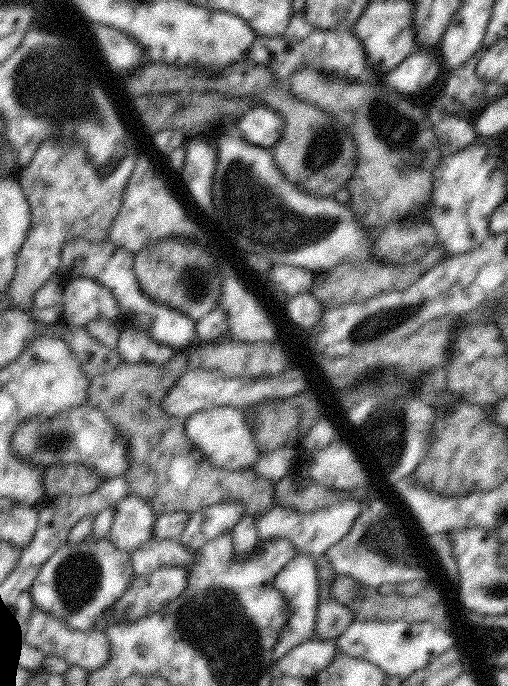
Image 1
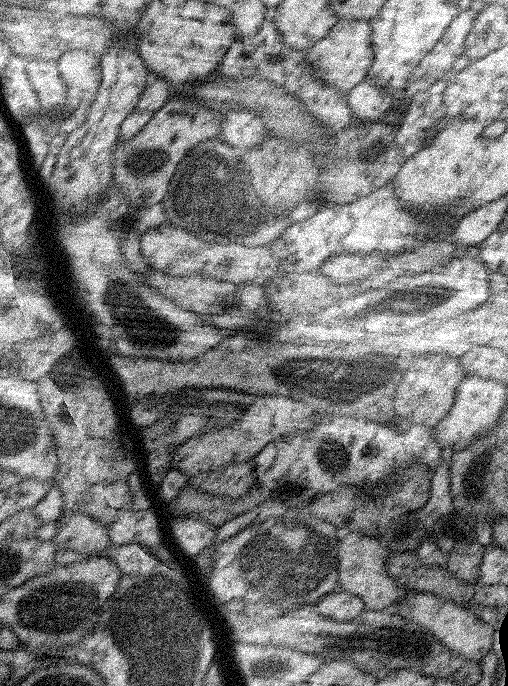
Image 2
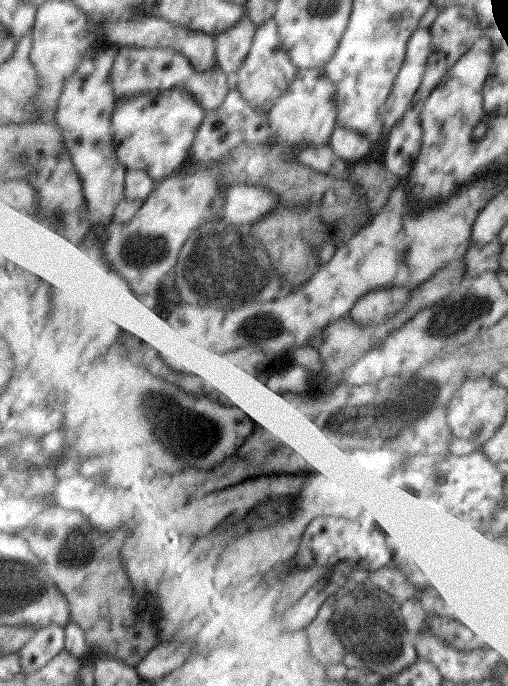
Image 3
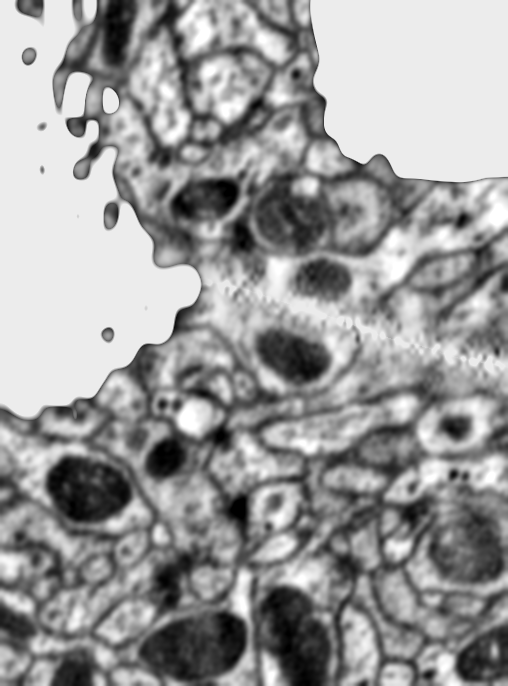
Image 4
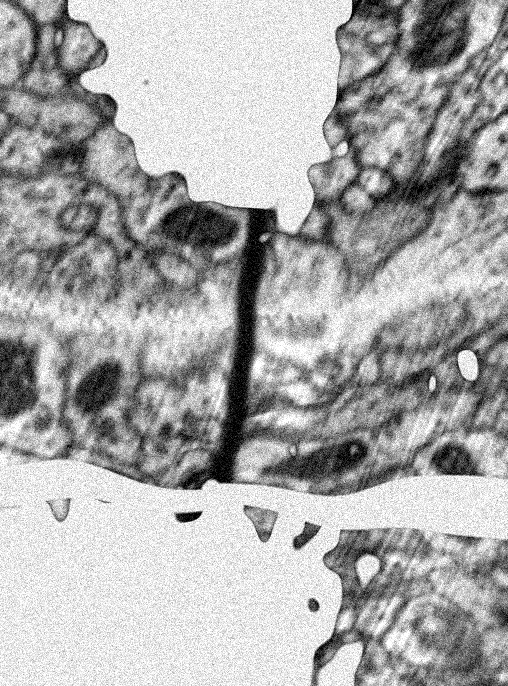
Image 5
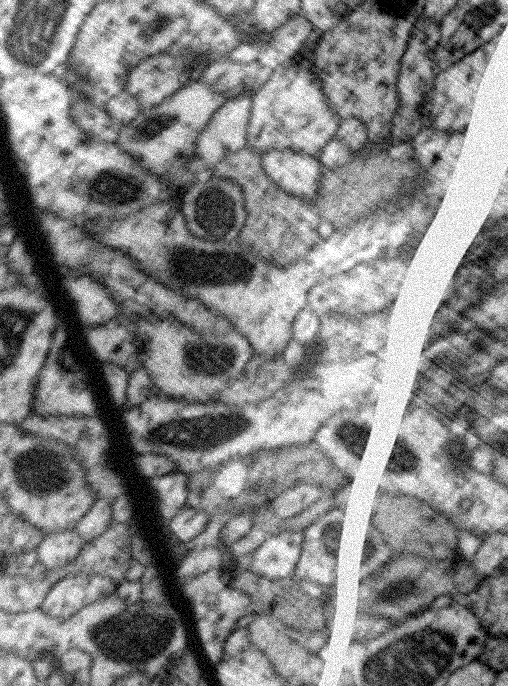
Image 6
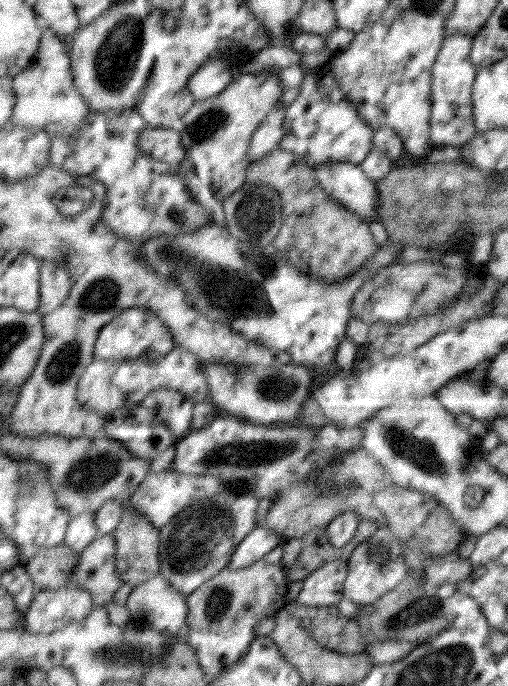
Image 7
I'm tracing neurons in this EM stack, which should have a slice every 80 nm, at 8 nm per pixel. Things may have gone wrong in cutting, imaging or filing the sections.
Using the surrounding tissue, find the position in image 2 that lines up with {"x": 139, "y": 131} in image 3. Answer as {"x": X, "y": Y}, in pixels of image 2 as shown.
{"x": 170, "y": 41}

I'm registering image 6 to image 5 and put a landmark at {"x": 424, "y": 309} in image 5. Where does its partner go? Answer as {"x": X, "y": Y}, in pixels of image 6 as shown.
{"x": 363, "y": 266}

